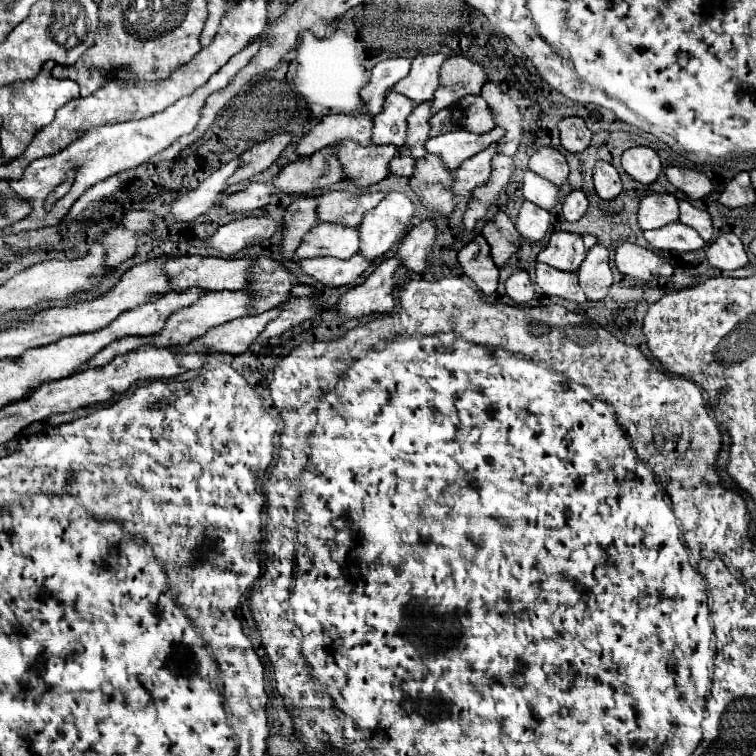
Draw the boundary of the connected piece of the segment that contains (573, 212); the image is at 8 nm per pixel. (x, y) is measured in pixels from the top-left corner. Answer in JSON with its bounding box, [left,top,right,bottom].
[563,191,587,221]

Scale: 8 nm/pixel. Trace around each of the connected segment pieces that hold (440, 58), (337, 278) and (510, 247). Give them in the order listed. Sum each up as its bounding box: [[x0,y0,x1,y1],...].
[[391,53,447,105],[299,255,369,287],[483,211,521,267]]

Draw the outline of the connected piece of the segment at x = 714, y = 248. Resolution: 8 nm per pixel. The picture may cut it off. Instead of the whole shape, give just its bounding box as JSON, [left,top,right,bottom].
[707,233,747,271]

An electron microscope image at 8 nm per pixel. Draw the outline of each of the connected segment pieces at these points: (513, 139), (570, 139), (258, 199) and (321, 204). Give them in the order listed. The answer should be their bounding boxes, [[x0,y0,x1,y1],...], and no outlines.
[[481,83,521,155],[559,117,591,153],[221,183,271,213],[317,191,385,227]]

